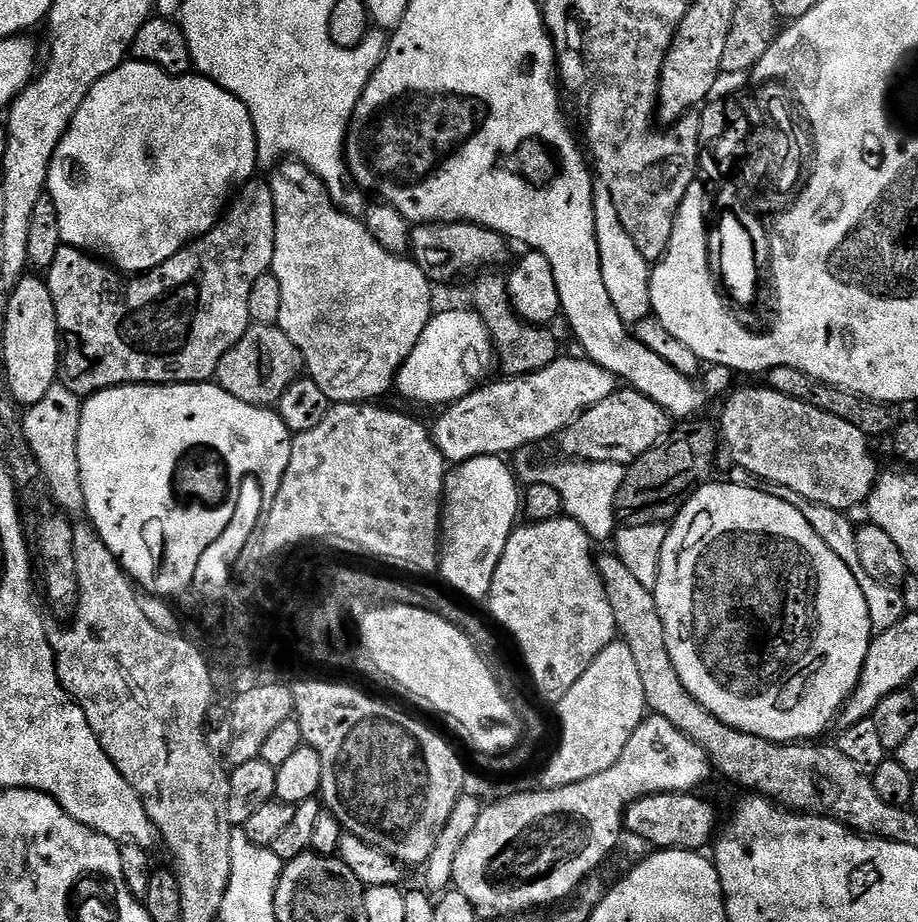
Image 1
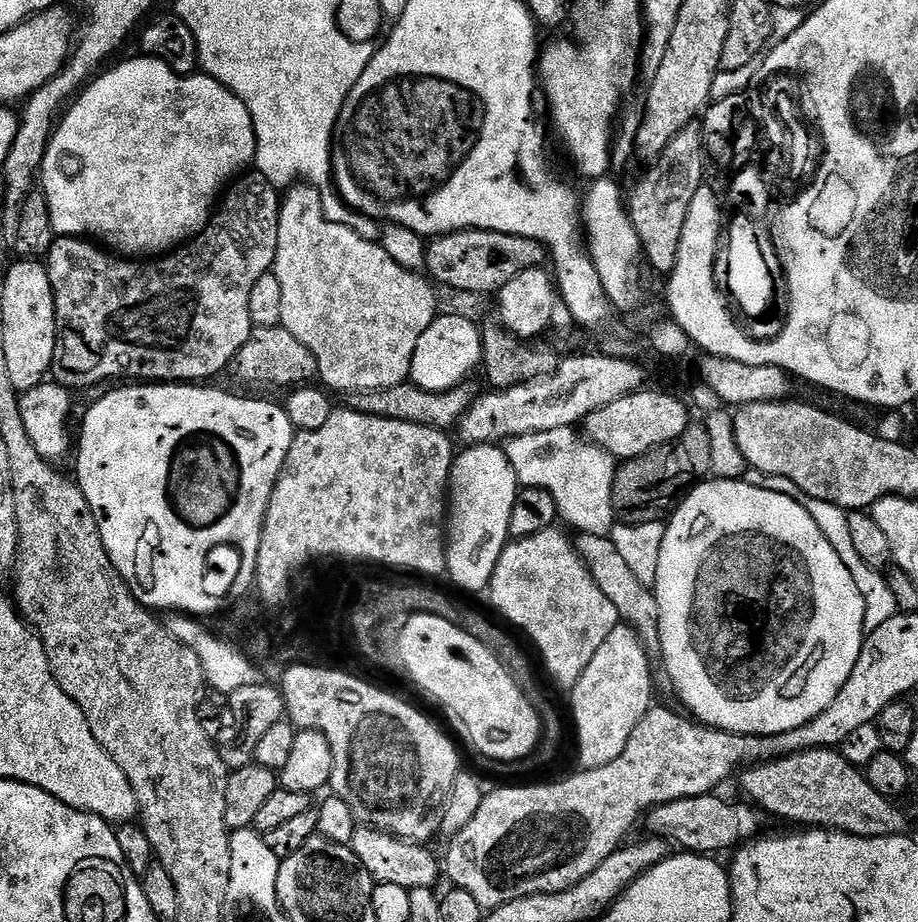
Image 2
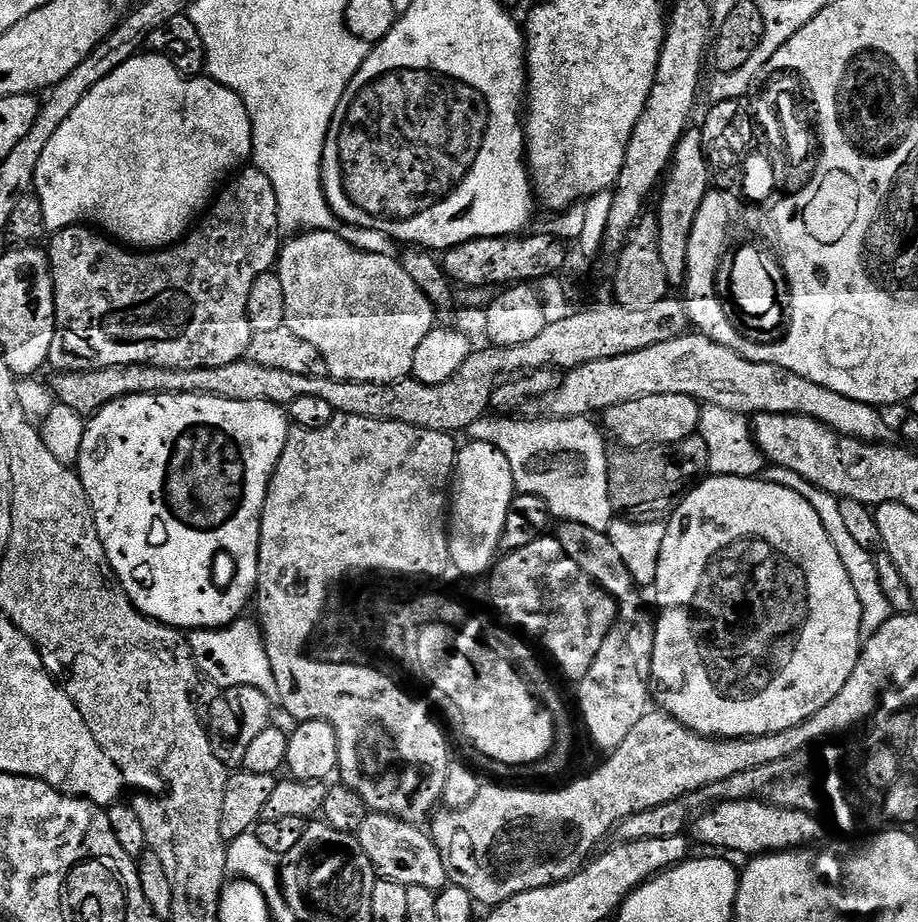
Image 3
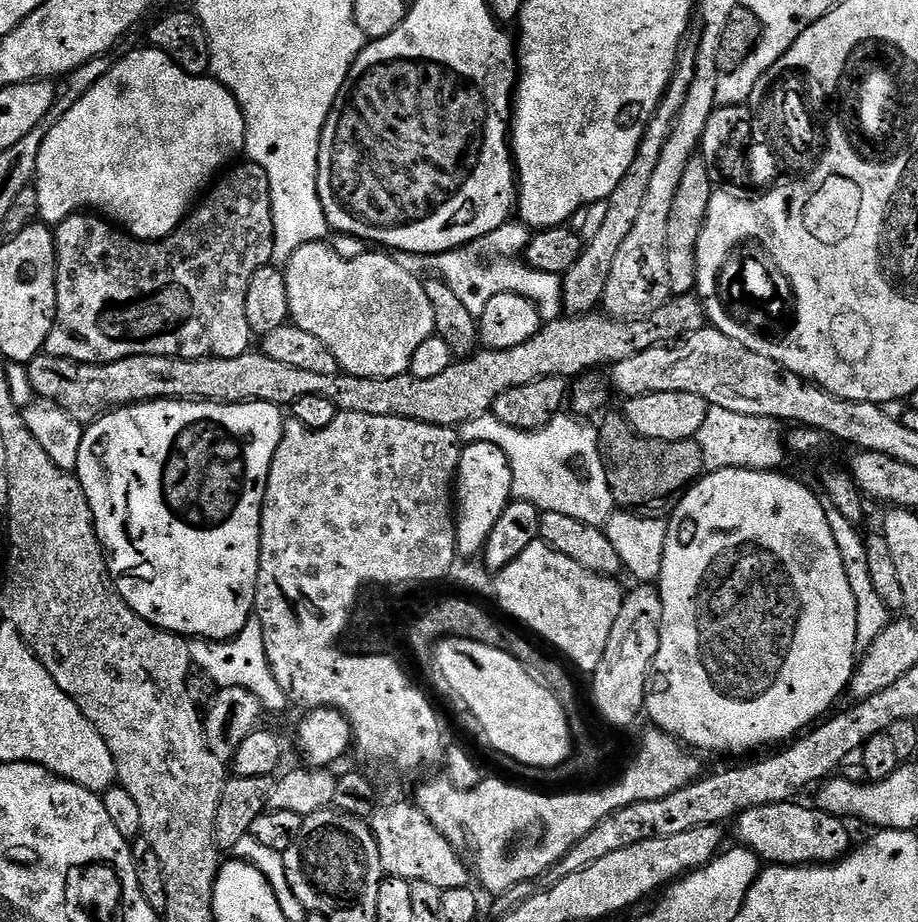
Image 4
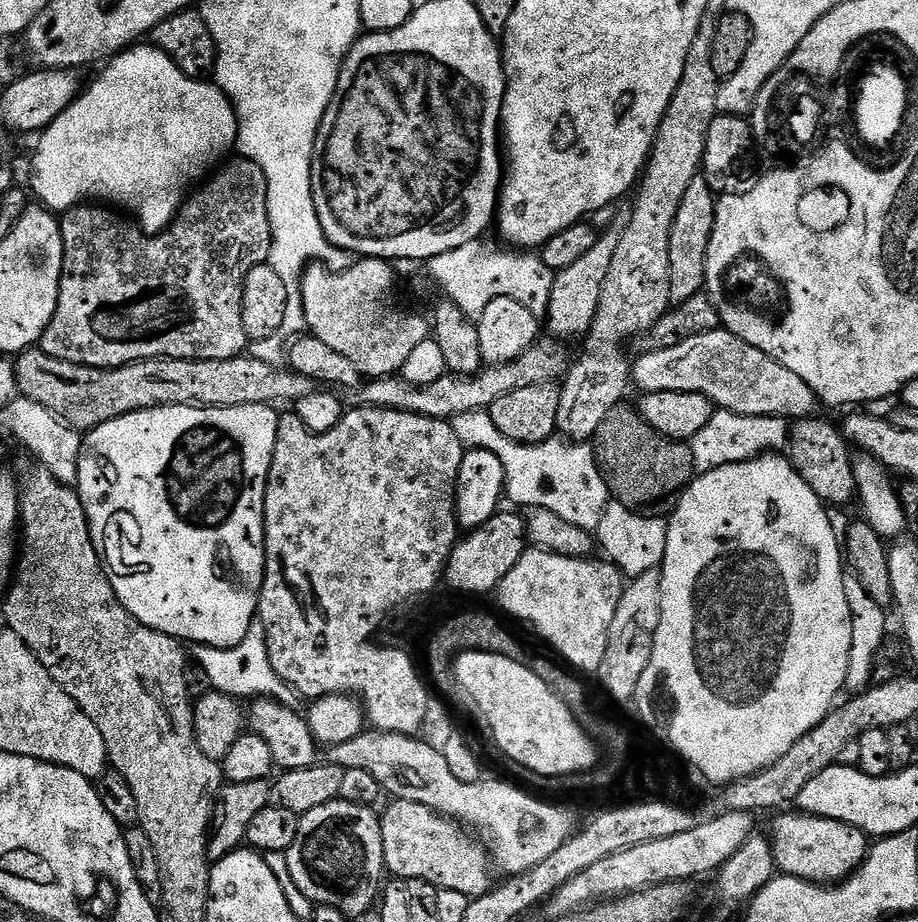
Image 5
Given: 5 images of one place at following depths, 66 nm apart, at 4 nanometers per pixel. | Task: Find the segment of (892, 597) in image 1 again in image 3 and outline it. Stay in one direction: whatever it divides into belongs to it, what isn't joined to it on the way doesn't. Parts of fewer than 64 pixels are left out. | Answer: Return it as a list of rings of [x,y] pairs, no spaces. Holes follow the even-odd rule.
[[[803,482],[795,485],[796,492],[814,506],[814,511],[818,513],[818,518],[822,518],[822,526],[826,526],[826,534],[830,534],[830,542],[834,542],[834,550],[838,550],[838,558],[842,558],[842,566],[846,566],[846,574],[850,574],[850,582],[854,585],[854,594],[858,594],[858,606],[862,606],[862,626],[860,627],[861,637],[867,638],[882,630],[886,622],[894,615],[890,601],[886,598],[886,593],[882,591],[882,584],[878,579],[878,566],[876,557],[869,549],[858,544],[850,535],[848,527],[841,517],[839,509],[840,500],[831,496],[826,490],[818,490],[812,484]]]

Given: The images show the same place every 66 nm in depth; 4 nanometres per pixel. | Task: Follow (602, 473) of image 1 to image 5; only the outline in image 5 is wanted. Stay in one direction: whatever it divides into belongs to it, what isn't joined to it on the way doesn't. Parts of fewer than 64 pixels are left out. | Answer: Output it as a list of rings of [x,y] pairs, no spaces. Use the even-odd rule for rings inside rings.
[[[483,409],[456,415],[450,423],[467,451],[486,449],[492,454],[497,454],[503,466],[507,501],[514,503],[511,505],[518,508],[546,508],[554,514],[561,515],[566,522],[591,532],[601,524],[602,514],[605,513],[605,508],[610,502],[610,493],[597,466],[595,449],[589,443],[569,441],[564,438],[553,438],[546,443],[538,444],[516,443],[498,430],[491,413]]]

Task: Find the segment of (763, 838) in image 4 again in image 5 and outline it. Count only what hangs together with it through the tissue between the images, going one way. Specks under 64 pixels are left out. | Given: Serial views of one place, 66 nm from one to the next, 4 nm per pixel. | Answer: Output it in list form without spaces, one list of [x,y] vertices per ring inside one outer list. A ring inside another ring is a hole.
[[[799,810],[785,811],[776,818],[772,824],[770,843],[777,869],[783,875],[831,886],[847,880],[868,856],[869,837],[854,826],[830,818],[809,816]]]

